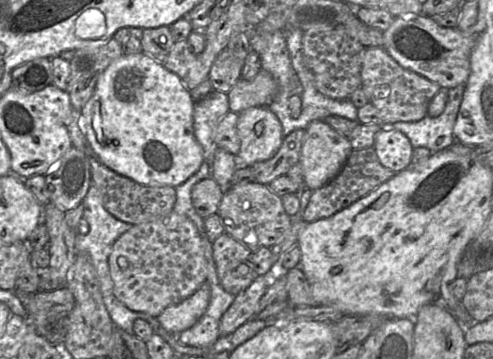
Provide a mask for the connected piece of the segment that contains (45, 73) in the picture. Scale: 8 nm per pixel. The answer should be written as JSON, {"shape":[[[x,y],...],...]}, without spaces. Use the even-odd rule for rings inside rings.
{"shape":[[[37,58],[12,71],[12,88],[21,93],[34,93],[53,82],[50,58]]]}

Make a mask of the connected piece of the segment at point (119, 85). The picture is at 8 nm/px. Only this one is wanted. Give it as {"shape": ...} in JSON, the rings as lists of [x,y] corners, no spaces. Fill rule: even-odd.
{"shape":[[[142,52],[130,55],[123,54],[114,60],[99,77],[93,95],[84,105],[80,114],[85,118],[85,136],[93,151],[104,165],[116,173],[143,185],[177,187],[197,172],[204,161],[203,149],[194,135],[193,107],[194,101],[190,95],[190,91],[185,87],[180,78],[173,72],[167,70],[163,64],[155,61]]]}

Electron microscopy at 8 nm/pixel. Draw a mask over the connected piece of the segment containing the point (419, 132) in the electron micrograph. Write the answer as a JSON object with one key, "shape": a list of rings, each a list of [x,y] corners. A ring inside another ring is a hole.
{"shape":[[[465,85],[448,89],[444,111],[437,117],[425,116],[416,122],[384,124],[382,129],[396,129],[405,134],[412,146],[428,148],[432,153],[449,148],[456,142],[453,129],[464,96]]]}

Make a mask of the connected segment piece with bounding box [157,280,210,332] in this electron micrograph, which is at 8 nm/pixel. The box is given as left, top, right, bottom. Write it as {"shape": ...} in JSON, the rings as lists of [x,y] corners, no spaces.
{"shape":[[[207,280],[190,297],[165,308],[157,316],[161,326],[169,332],[182,332],[192,327],[206,311],[210,300]]]}

